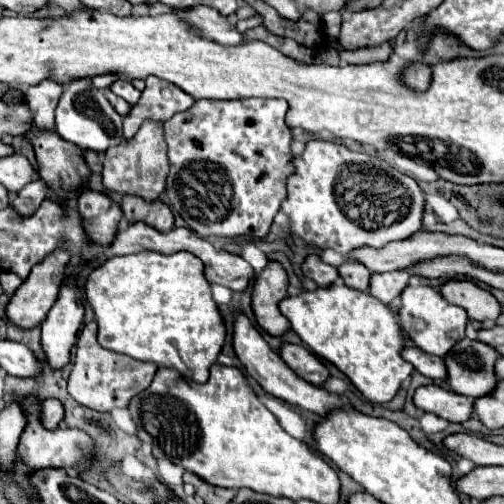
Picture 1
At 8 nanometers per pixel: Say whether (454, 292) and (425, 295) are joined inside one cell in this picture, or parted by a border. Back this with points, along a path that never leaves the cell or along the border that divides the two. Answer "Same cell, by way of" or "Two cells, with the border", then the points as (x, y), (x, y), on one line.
Two cells, with the border (439, 288), (447, 302), (461, 306), (461, 308), (467, 311), (469, 321)

